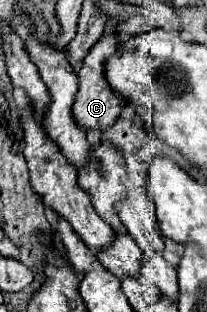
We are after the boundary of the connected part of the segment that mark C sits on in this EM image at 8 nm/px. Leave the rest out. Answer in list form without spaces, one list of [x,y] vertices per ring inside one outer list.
[[[113,37],[109,39],[99,39],[99,43],[87,53],[87,57],[83,59],[83,65],[77,73],[79,77],[79,91],[75,95],[75,105],[73,105],[73,119],[75,123],[85,129],[85,131],[107,131],[109,127],[113,127],[117,123],[117,117],[123,109],[123,101],[111,93],[111,89],[107,87],[105,83],[105,77],[103,77],[103,61],[115,51],[117,47],[117,41]]]

